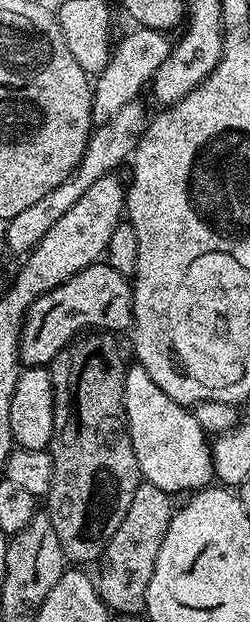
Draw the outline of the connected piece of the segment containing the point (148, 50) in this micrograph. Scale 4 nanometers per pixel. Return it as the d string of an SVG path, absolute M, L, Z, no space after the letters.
M141 27L131 28L131 33L123 39L122 42L117 42L110 55L108 67L104 67L102 73L97 74L96 80L92 85L94 102L92 103L92 115L94 116L93 124L95 126L108 123L115 115L119 114L120 107L124 107L124 103L132 103L139 100L142 85L149 86L154 80L154 72L164 63L164 59L168 59L172 48L172 41L169 41L167 34L160 29L143 29Z

